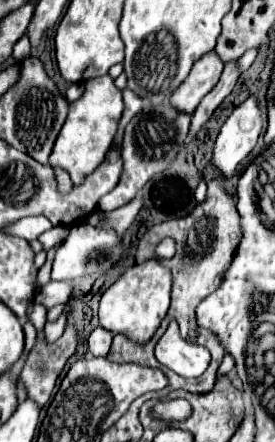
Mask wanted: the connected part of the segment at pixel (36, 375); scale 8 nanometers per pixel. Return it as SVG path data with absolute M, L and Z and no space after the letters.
M70 325L66 327L64 335L52 345L44 343L44 335L38 333L38 341L30 351L26 365L20 373L28 397L34 399L38 405L44 405L50 399L56 379L62 373L66 361L74 355L76 345L78 345L78 335L76 329Z

